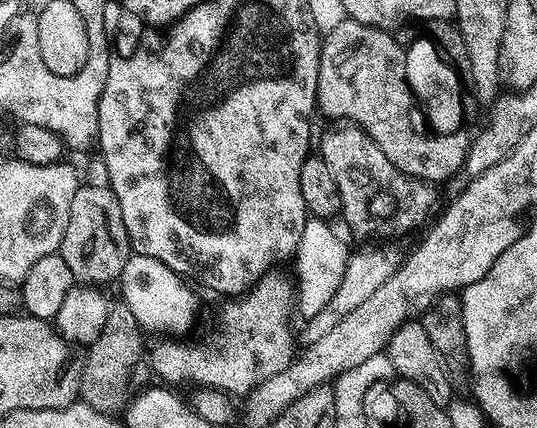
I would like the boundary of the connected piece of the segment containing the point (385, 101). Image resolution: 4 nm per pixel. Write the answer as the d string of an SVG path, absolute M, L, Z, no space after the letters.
M342 20L328 33L326 30L322 38L318 112L358 125L385 151L393 167L420 183L440 183L449 180L455 172L458 174L467 158L468 138L429 135L424 114L417 108L416 96L406 79L406 48L399 46L394 32L362 25L360 21Z

